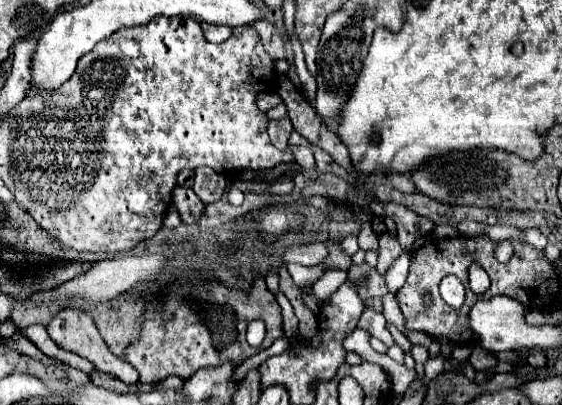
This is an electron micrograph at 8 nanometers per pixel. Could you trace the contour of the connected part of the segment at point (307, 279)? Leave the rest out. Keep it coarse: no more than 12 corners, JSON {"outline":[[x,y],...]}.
{"outline":[[290,263],[288,273],[298,287],[312,285],[324,275],[324,265]]}

